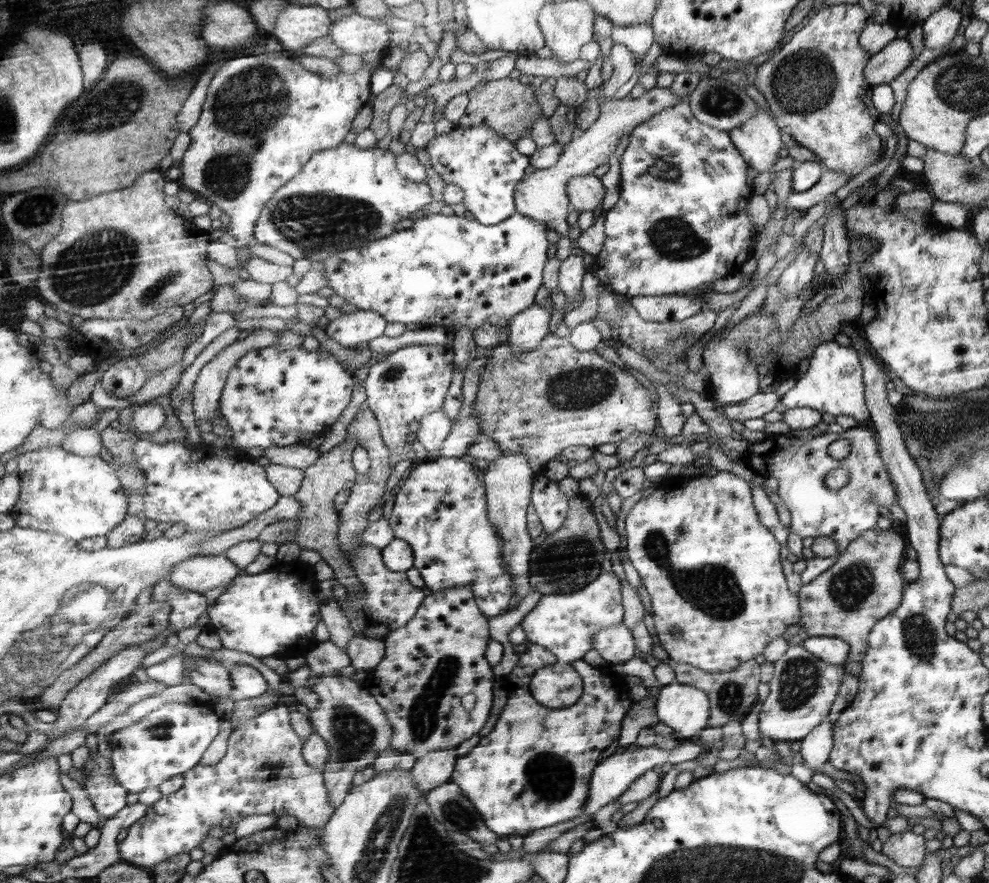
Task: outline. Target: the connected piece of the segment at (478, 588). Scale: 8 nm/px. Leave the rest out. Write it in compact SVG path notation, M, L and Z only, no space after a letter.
M439 457L434 461L416 461L412 470L407 478L405 478L400 485L399 490L395 496L394 506L389 522L390 528L392 528L394 536L396 538L405 540L410 548L413 550L414 560L413 567L420 571L421 577L424 579L425 585L432 592L440 592L454 587L470 587L471 591L475 594L478 606L486 616L498 616L505 614L510 604L510 598L513 594L513 576L505 567L504 556L501 555L502 538L498 536L497 529L493 527L493 524L489 521L488 517L488 496L486 496L485 488L485 472L482 469L478 469L472 463L464 462L460 458L442 458Z

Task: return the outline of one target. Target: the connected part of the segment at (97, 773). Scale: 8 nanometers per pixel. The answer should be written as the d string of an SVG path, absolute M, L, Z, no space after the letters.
M100 754L96 756L96 759L90 756L80 771L90 774L90 779L82 784L87 798L92 801L98 814L109 819L116 816L126 806L128 794L113 777L111 761Z

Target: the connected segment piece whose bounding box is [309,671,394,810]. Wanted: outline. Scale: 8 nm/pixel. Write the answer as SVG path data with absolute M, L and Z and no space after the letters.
M338 671L316 676L318 684L310 690L316 692L319 703L309 714L309 720L330 749L327 763L322 768L329 799L336 810L353 788L353 776L370 767L382 751L392 746L394 731L381 704L361 684L352 678L343 678Z

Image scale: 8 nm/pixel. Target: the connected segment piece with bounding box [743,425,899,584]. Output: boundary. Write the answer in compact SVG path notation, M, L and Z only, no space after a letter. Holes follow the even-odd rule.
M857 425L842 433L826 431L817 437L796 437L792 434L770 434L764 439L750 442L744 452L754 473L762 477L778 479L778 494L781 502L791 512L789 530L802 538L827 536L836 541L838 552L830 558L814 557L806 560L806 568L799 575L799 582L808 584L837 562L849 544L864 532L877 527L880 508L897 504L897 488L887 471L885 460L878 448L878 436L873 428ZM845 438L852 444L852 451L844 460L834 460L828 455L828 446L834 440ZM845 468L850 475L840 490L826 488L824 477L829 470Z

